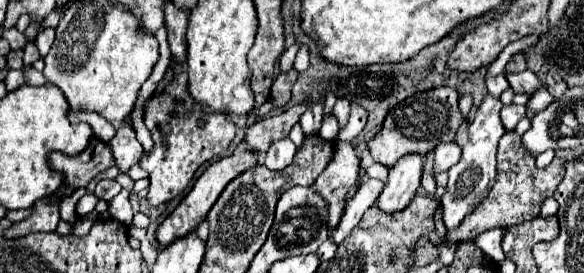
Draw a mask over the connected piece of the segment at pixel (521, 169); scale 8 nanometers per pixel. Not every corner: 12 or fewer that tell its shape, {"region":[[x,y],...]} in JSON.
{"region":[[506,132],[492,192],[446,234],[468,240],[540,214],[566,160],[546,168]]}

